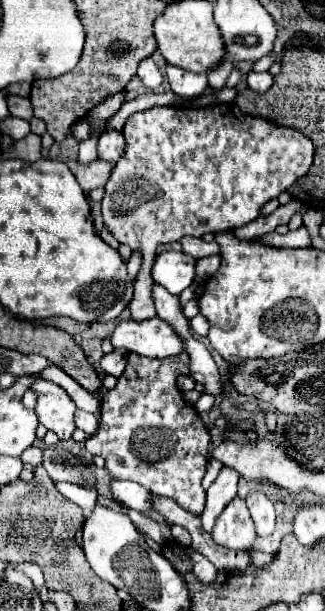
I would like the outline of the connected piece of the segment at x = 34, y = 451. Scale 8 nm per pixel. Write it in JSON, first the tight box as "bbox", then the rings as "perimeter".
{"bbox":[21,446,43,467],"perimeter":[[[31,446],[27,448],[21,455],[23,463],[31,464],[34,467],[42,465],[43,462],[43,451],[37,447]]]}

